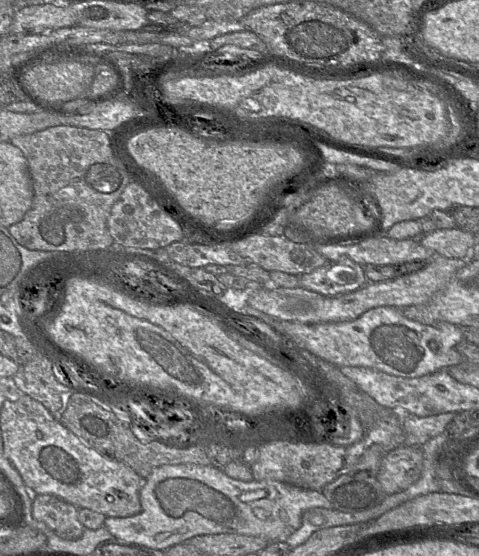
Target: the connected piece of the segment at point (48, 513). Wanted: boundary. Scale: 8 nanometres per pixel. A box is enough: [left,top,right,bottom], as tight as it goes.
[32,494,84,540]

